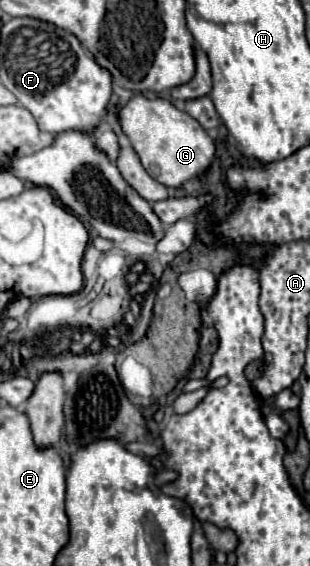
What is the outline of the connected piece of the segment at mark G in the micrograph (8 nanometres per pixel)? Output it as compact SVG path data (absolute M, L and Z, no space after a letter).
M138 94L120 110L120 124L140 156L144 170L166 188L174 190L184 182L200 178L216 160L216 144L206 130L164 98L148 100Z

